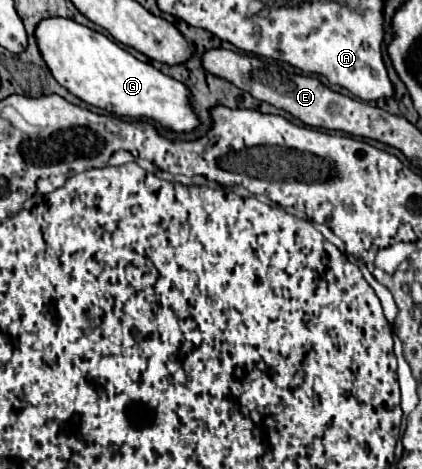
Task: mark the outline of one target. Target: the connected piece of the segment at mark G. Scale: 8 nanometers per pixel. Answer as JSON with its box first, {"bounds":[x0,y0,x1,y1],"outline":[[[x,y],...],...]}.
{"bounds":[36,18,200,134],"outline":[[[46,18],[38,24],[36,38],[52,76],[86,104],[116,116],[152,118],[162,128],[178,134],[198,128],[200,120],[192,108],[190,88],[162,74],[152,64],[134,58],[108,36],[70,18]]]}

